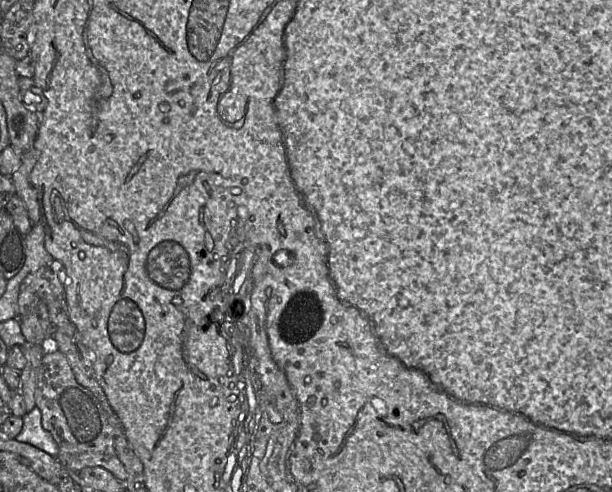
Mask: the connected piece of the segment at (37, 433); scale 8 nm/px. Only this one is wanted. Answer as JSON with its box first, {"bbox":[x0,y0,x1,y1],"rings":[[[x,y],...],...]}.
{"bbox":[16,406,59,458],"rings":[[[37,406],[22,418],[23,427],[16,436],[16,441],[32,445],[57,458],[59,452],[58,445],[52,435],[42,427],[42,414]]]}

